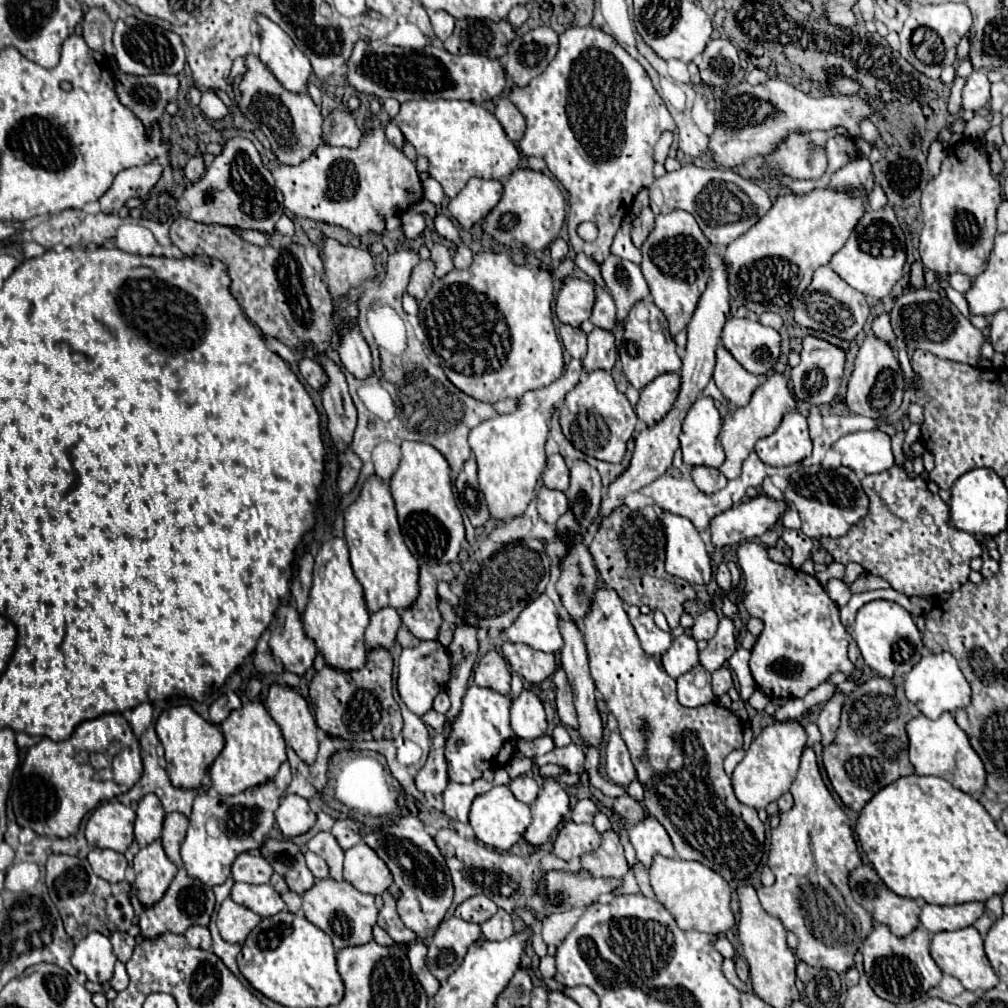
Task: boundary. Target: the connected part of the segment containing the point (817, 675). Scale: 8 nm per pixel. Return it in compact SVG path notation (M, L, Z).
M742 542L736 550L736 556L744 576L746 596L743 605L751 617L759 618L764 622L764 630L758 636L750 656L750 672L756 686L768 698L802 698L810 688L816 688L818 684L826 682L826 678L836 670L842 670L848 676L854 670L854 664L846 656L850 634L846 632L846 628L838 618L838 606L830 600L822 584L806 572L770 560L766 546L756 542Z

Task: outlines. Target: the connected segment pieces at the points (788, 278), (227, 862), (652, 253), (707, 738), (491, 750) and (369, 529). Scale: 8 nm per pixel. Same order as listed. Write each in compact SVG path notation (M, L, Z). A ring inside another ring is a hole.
M820 188L808 194L778 196L772 210L758 220L744 236L734 240L724 260L730 264L732 298L756 314L786 314L812 282L818 266L844 248L848 236L866 212L866 190L862 188Z
M284 762L280 766L280 772L274 776L274 780L260 784L256 788L248 788L236 796L208 796L208 794L198 794L194 800L192 816L190 816L190 828L188 834L182 842L180 854L184 860L184 868L188 870L190 876L202 880L208 886L224 884L226 878L230 876L234 860L250 850L256 850L264 844L268 838L272 826L274 826L274 810L280 804L280 798L284 790L288 788L292 776L290 776L290 766ZM210 820L216 820L220 834L210 836L206 826Z
M676 210L656 216L656 226L642 246L644 260L640 268L650 286L650 294L654 294L654 304L662 310L662 314L668 320L670 336L676 336L688 326L696 310L698 298L706 288L710 276L708 250L710 250L710 242L702 234L692 214L684 210Z
M598 588L594 592L594 600L592 600L592 606L590 606L590 614L584 618L584 640L586 640L586 648L588 648L588 658L590 658L590 672L592 672L592 678L596 682L596 688L600 690L600 694L604 696L604 702L608 706L608 710L616 716L618 720L618 728L620 728L620 734L622 734L622 740L626 742L628 750L630 750L630 756L632 756L632 762L636 766L636 772L638 772L638 780L644 784L644 790L646 790L646 798L644 798L644 806L648 808L650 816L656 816L656 820L666 828L666 832L670 834L672 842L674 842L674 848L676 848L676 854L678 858L682 860L696 860L696 862L702 862L704 866L712 868L714 872L718 872L724 880L746 880L750 878L758 866L760 866L760 860L764 856L764 840L766 840L766 834L764 834L764 824L758 820L758 814L754 808L748 808L744 804L740 804L732 792L732 782L728 778L728 774L724 772L724 758L734 752L736 748L740 750L744 746L744 740L742 740L742 722L728 710L728 708L722 708L718 704L704 704L700 708L684 708L680 706L680 702L676 700L676 680L670 678L666 674L666 670L662 668L662 662L658 656L652 656L648 652L642 650L640 642L638 642L638 636L628 620L628 614L624 612L622 608L622 600L618 598L618 594L614 590L608 590L608 588Z
M472 684L462 700L462 710L452 724L452 732L446 740L446 760L448 776L458 784L472 784L482 776L484 770L504 768L516 752L518 736L508 724L510 698L494 692L490 688L480 688Z
M372 476L356 504L352 504L346 514L346 542L350 550L350 564L358 578L358 582L364 588L364 600L368 612L378 612L380 608L396 608L406 610L416 602L416 596L420 592L418 588L418 562L410 554L410 550L404 544L404 536L400 532L398 520L396 520L396 508L390 490L382 484L380 478Z

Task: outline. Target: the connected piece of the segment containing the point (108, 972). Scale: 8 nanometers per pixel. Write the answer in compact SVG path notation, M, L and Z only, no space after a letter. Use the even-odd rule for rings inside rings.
M90 932L72 954L72 966L84 972L90 982L108 982L114 974L116 956L112 952L110 940L100 932Z

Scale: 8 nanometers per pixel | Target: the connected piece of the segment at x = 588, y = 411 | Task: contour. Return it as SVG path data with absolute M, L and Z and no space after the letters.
M594 370L584 376L564 398L560 406L560 428L576 450L604 462L622 462L626 444L634 434L636 412L628 398L616 388L614 378L606 370Z

